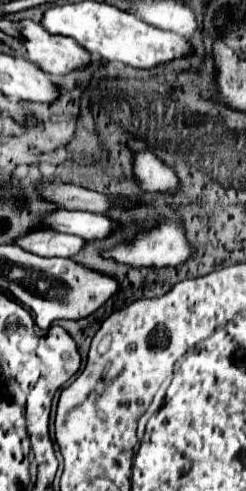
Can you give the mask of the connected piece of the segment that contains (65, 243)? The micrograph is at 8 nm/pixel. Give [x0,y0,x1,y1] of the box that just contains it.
[17,230,87,258]

